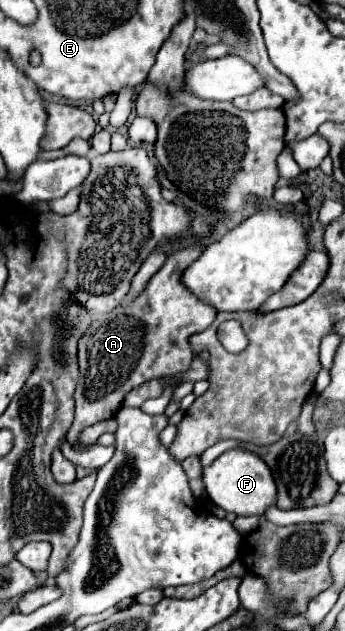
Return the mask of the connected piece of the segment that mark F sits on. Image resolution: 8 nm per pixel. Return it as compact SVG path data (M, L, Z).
M242 448L226 450L224 454L220 454L210 466L204 468L202 482L210 500L226 512L234 512L236 516L262 516L266 508L276 502L276 484L266 462Z

